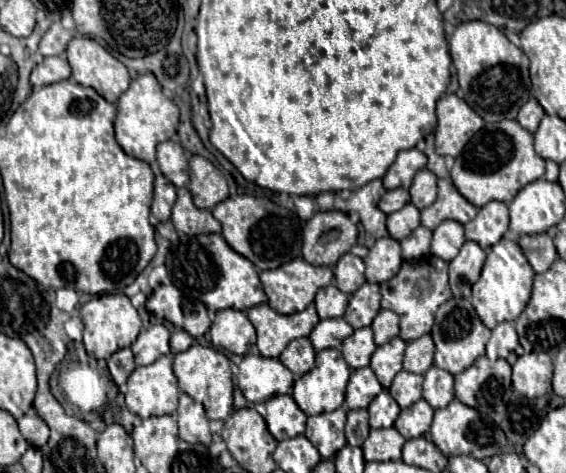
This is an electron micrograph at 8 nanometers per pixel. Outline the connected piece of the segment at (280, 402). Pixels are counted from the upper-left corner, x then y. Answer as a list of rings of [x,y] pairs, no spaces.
[[[291,395],[271,397],[265,405],[267,405],[265,423],[269,427],[269,433],[277,441],[297,437],[305,431],[307,415],[299,409],[299,405],[293,401]]]

